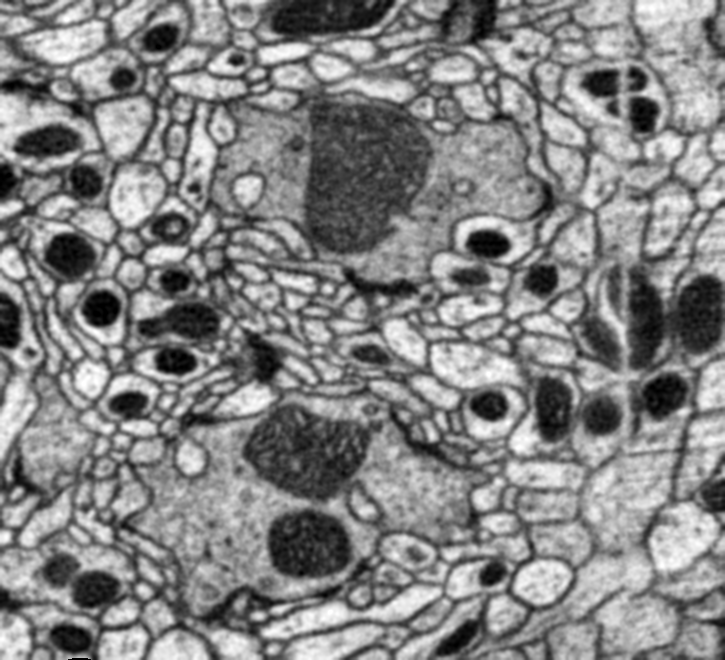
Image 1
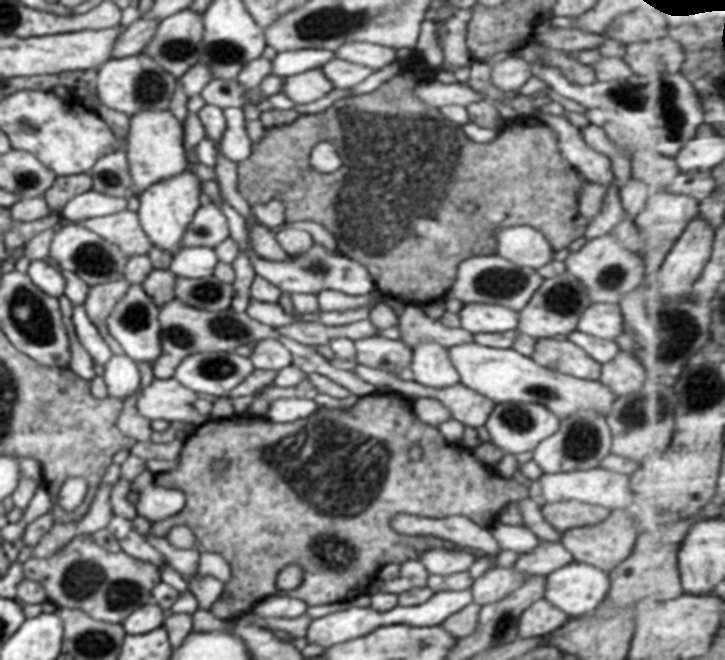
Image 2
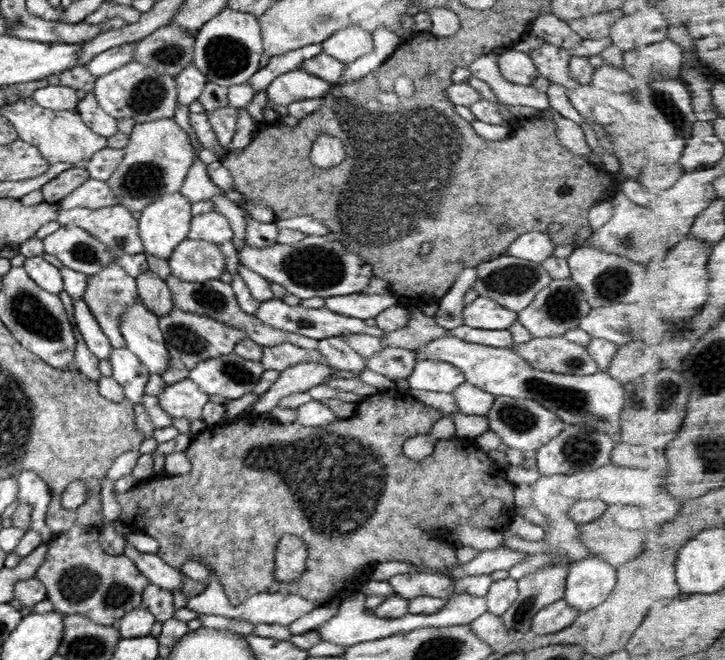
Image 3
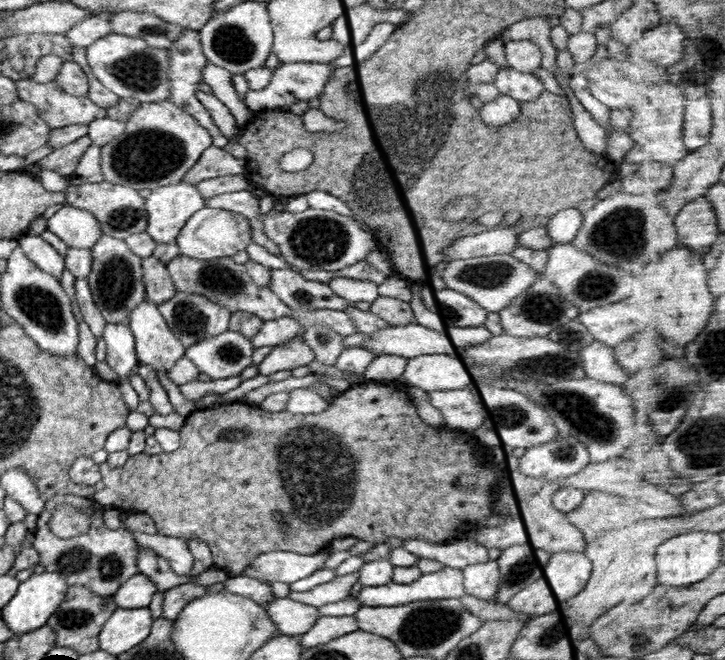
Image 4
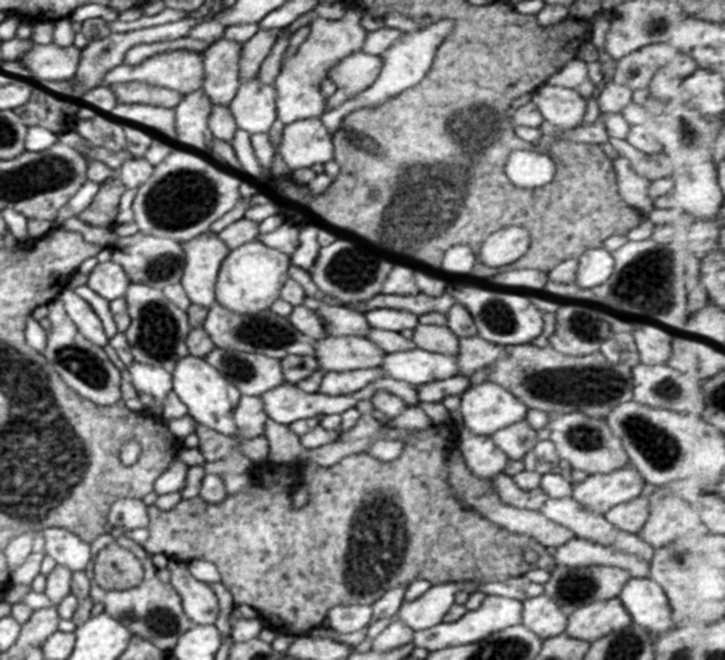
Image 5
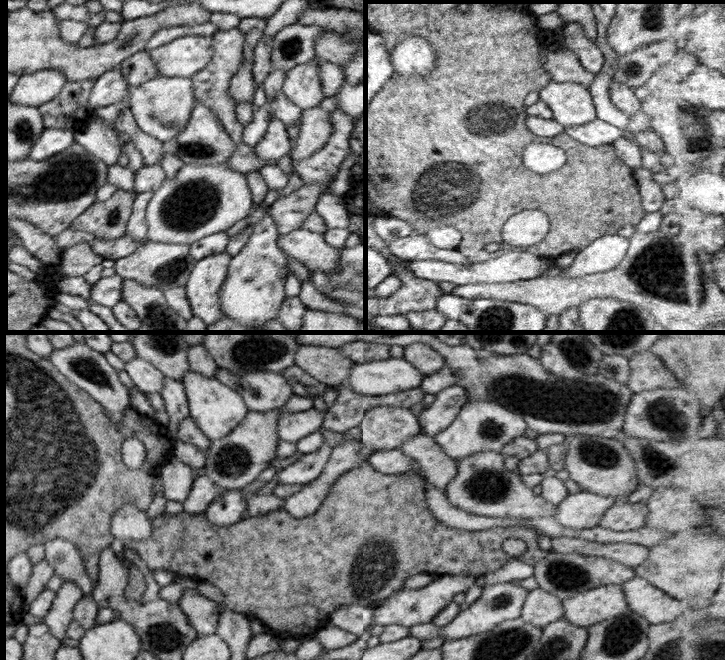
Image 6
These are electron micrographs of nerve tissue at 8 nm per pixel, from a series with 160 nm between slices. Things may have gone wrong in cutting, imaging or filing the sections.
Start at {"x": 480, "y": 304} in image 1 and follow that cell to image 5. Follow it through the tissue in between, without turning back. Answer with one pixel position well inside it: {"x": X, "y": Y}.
{"x": 504, "y": 317}

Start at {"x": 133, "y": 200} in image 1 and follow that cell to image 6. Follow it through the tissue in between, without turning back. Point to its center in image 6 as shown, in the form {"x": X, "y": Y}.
{"x": 203, "y": 286}

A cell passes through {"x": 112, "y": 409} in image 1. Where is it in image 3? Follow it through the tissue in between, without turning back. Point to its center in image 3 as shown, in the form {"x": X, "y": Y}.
{"x": 185, "y": 400}

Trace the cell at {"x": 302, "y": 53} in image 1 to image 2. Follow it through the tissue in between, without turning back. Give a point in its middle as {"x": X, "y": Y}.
{"x": 285, "y": 64}

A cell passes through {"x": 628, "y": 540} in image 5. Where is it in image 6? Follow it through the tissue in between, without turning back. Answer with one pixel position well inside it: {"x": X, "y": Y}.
{"x": 485, "y": 488}

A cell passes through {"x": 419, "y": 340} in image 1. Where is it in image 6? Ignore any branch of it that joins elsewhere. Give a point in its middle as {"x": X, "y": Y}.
{"x": 483, "y": 427}

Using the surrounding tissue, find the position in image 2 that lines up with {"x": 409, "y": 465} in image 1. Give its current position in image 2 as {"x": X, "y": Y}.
{"x": 435, "y": 473}

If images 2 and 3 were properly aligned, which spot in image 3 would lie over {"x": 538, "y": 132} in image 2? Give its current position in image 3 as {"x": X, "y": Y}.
{"x": 534, "y": 131}

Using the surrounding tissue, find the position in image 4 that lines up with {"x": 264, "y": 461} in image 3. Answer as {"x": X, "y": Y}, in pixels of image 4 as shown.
{"x": 242, "y": 437}

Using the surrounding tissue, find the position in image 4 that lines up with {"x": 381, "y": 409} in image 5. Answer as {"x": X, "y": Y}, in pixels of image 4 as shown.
{"x": 323, "y": 375}

